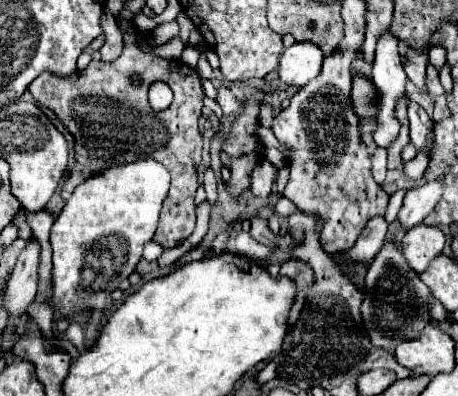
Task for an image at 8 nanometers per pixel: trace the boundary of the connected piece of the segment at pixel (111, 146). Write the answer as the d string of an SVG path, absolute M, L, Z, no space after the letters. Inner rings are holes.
M129 31L123 33L123 53L117 61L113 63L97 63L93 69L93 73L89 73L91 67L87 67L85 71L79 73L79 79L75 83L65 83L65 77L55 77L53 73L41 73L31 85L29 85L29 93L33 95L33 99L55 111L55 115L61 119L61 123L73 133L75 137L75 167L67 173L61 197L63 201L67 201L75 187L81 185L85 179L89 179L91 175L95 175L97 171L103 171L107 167L113 165L123 165L129 161L137 161L137 159L155 159L161 165L165 165L165 169L171 173L171 189L163 201L161 207L161 217L159 217L159 227L155 231L155 241L161 243L165 249L171 249L175 245L179 245L183 239L187 239L193 233L195 227L195 191L199 185L197 179L197 167L201 163L201 149L203 149L203 141L201 141L201 131L199 131L199 117L201 117L201 109L203 109L203 89L201 89L201 77L195 71L183 71L183 65L175 59L163 59L159 55L155 55L153 51L145 49L147 37L139 31ZM133 75L139 75L139 81L133 81ZM153 81L165 81L171 91L173 91L173 103L165 109L165 111L153 111L149 101L147 101L147 89ZM87 95L95 95L95 97L111 97L115 101L91 101L91 99L79 99L79 97L87 97Z

